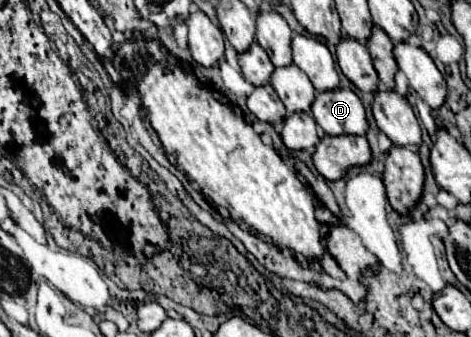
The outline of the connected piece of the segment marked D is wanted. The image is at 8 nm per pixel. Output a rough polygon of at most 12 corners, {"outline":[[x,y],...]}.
{"outline":[[345,87],[315,93],[311,113],[331,135],[365,135],[361,99]]}

